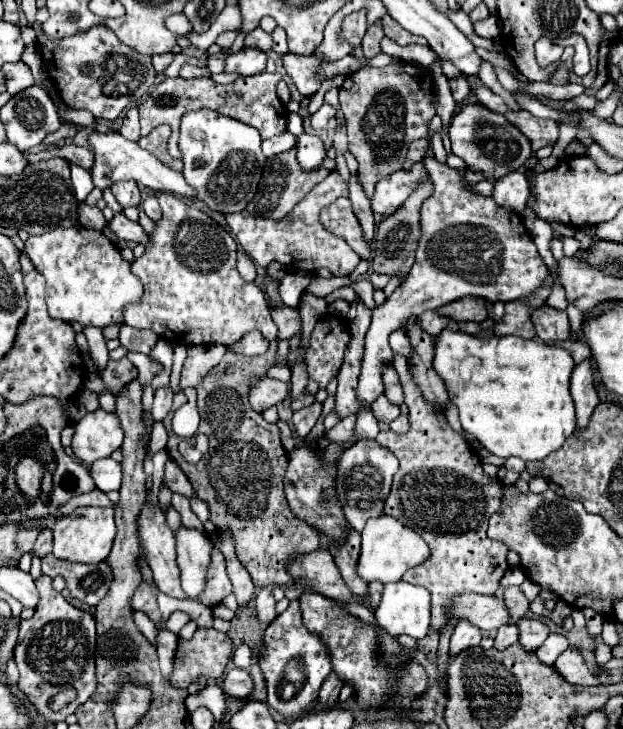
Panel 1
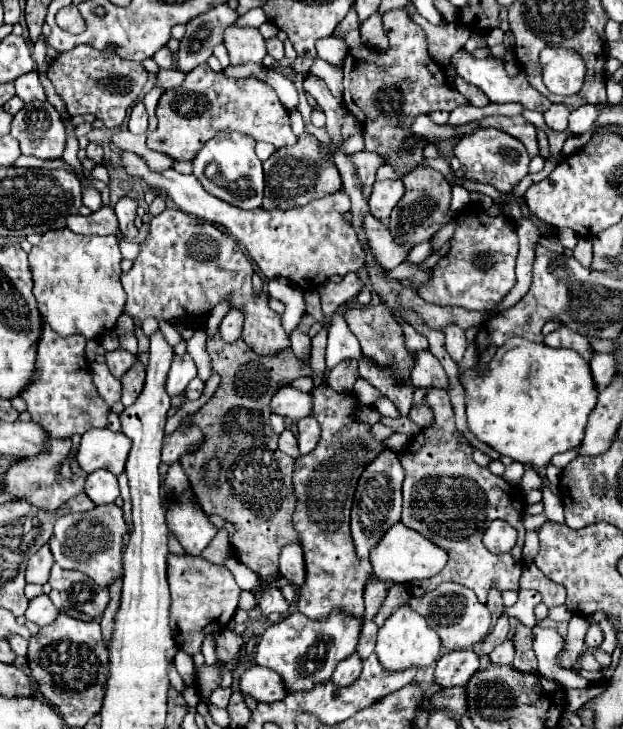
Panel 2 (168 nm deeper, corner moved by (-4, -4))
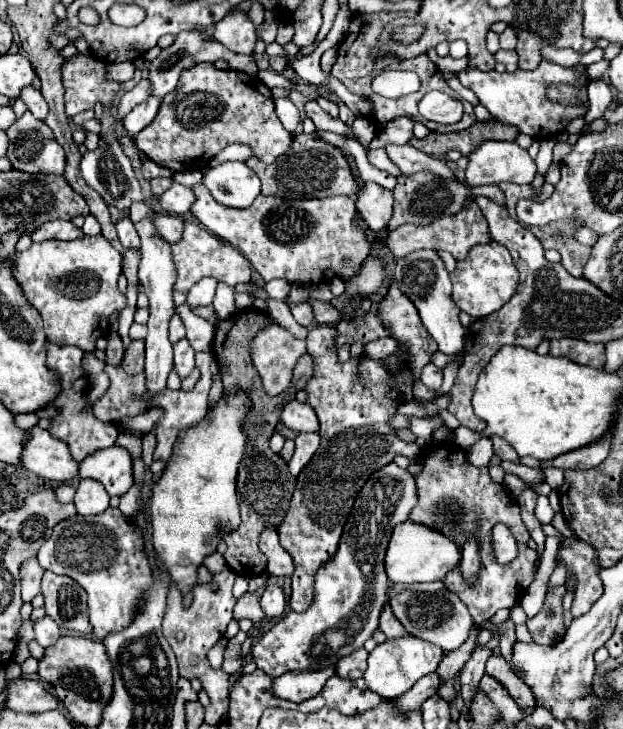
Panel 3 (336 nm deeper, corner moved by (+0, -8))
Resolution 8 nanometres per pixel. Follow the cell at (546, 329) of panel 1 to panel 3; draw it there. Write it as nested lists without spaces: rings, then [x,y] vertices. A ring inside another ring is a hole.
[[[559,338],[551,340],[553,356],[567,356],[569,360],[577,364],[585,364],[591,368],[603,368],[605,364],[605,346],[603,344],[591,344],[577,338]]]

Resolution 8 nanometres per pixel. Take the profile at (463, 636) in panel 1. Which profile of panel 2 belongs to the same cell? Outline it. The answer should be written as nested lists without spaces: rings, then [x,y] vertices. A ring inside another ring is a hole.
[[[457,650],[447,652],[437,660],[437,668],[433,674],[433,682],[441,688],[447,686],[463,686],[469,682],[469,676],[479,670],[479,656],[473,650]]]

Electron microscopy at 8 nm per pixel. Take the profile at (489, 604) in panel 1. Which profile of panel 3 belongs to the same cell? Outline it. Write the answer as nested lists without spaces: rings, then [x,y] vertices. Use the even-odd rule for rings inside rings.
[[[439,590],[439,592],[401,592],[399,596],[389,600],[393,614],[397,616],[397,620],[405,626],[405,630],[409,634],[417,634],[423,640],[439,646],[441,650],[457,650],[461,644],[467,642],[471,628],[475,626],[469,608],[459,600],[457,594],[449,592],[449,590]]]

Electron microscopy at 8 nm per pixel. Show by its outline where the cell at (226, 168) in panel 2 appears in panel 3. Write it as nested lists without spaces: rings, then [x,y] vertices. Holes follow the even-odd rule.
[[[245,162],[205,166],[201,174],[211,196],[231,208],[249,208],[261,192],[261,180]]]

